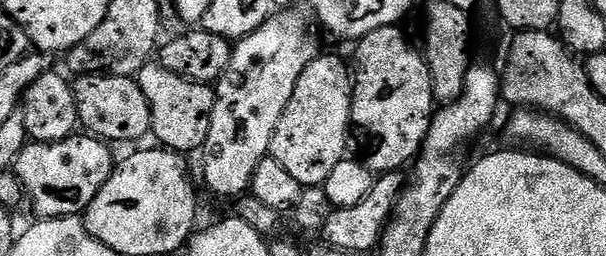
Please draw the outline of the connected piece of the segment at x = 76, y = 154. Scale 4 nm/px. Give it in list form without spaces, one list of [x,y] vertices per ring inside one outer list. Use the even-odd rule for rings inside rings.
[[[75,136],[64,142],[44,144],[30,142],[20,152],[16,173],[22,182],[28,206],[38,213],[39,219],[72,218],[85,215],[86,209],[108,179],[114,174],[116,157],[101,138]]]

